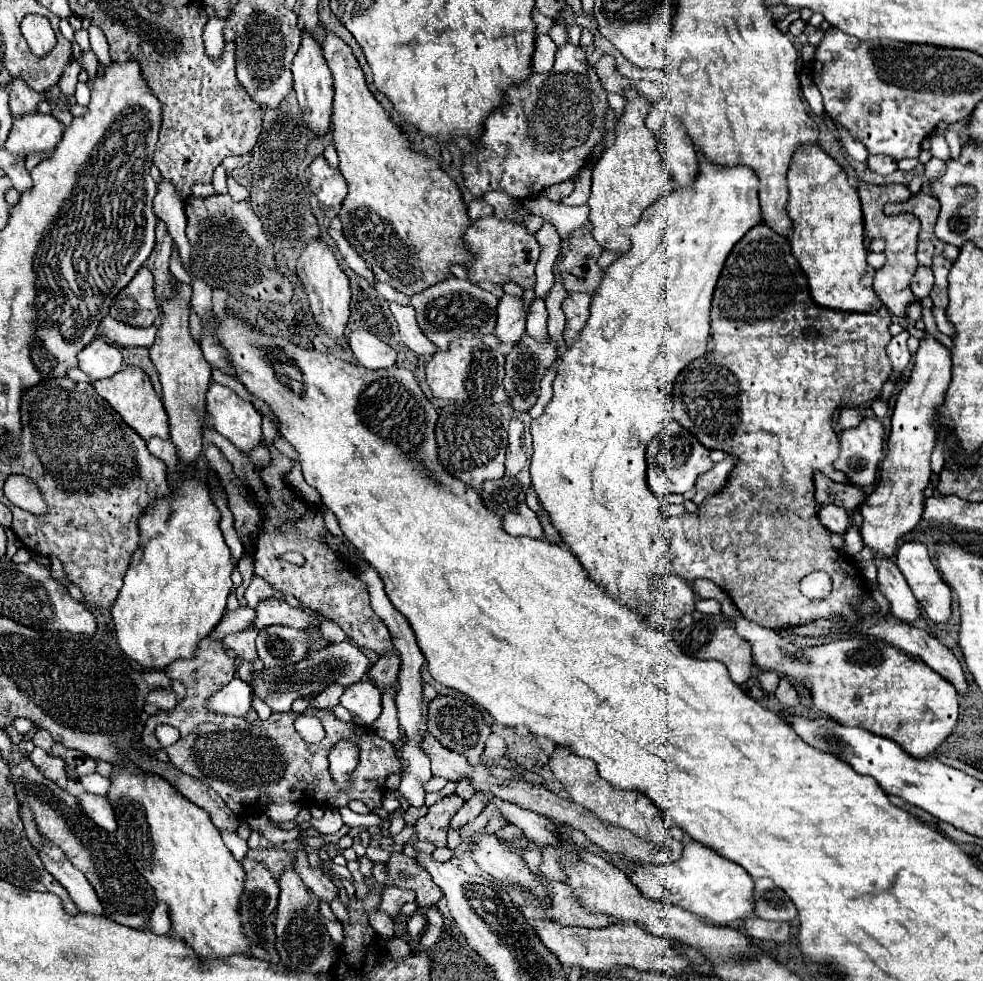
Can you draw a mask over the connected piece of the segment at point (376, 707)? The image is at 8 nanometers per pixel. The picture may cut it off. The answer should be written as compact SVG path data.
M362 678L344 690L344 694L340 696L340 704L352 714L354 724L370 728L382 712L380 698L382 692L368 678Z

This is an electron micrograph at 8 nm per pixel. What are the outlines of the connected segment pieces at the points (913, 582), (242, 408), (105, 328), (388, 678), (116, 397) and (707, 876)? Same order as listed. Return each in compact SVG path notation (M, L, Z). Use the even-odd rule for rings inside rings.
M904 542L896 552L896 564L928 618L932 622L948 622L952 614L952 590L938 574L928 548L920 542Z
M212 382L208 392L206 392L206 410L214 418L216 430L222 436L226 436L244 454L262 444L262 416L256 412L256 408L250 402L240 398L234 390Z
M106 316L100 324L100 334L118 344L118 346L150 346L154 342L154 336L156 336L156 326L148 326L148 328L138 328L138 326L130 326L130 324L124 324L124 322L118 322L110 316Z
M386 652L380 660L370 668L370 678L378 688L396 686L398 684L398 670L400 670L400 656L394 652Z
M128 366L110 378L92 382L92 386L124 418L124 422L130 424L130 428L134 428L144 440L150 440L152 436L158 436L164 440L168 438L168 434L170 434L168 432L168 414L162 406L162 400L158 398L158 394L152 388L148 374L142 368Z
M686 842L680 860L666 864L640 864L634 862L628 866L630 882L650 900L670 902L682 906L702 920L714 926L728 926L736 920L744 920L754 912L754 880L744 872L736 862L726 860L716 850L700 844Z

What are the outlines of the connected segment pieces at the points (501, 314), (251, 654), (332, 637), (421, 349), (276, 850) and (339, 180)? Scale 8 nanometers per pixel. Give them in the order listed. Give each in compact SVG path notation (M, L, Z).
M504 294L496 308L496 328L494 336L504 344L518 344L526 330L526 312L520 298Z
M246 628L242 632L236 632L236 634L230 634L226 636L222 642L232 648L240 658L248 660L248 662L254 662L258 656L256 656L256 646L254 646L254 640L258 636L258 630L254 628Z
M328 618L322 620L320 632L322 632L322 638L324 638L324 640L330 640L332 644L334 644L334 642L344 642L344 640L346 640L344 630L342 630L338 624L334 624L332 620L328 620Z
M390 304L390 310L398 322L398 332L402 342L416 354L416 356L424 356L424 358L432 358L432 354L436 352L436 346L422 334L422 330L416 324L416 316L414 316L414 308L412 306L398 306L398 304Z
M274 846L274 848L266 848L266 850L248 850L246 852L246 858L252 858L256 862L262 862L270 874L278 880L278 876L288 868L292 866L292 854L288 854L286 850L282 850L280 846Z
M318 156L310 164L310 188L316 194L316 198L326 206L340 206L348 194L346 180L340 174L340 170L330 168L324 156Z

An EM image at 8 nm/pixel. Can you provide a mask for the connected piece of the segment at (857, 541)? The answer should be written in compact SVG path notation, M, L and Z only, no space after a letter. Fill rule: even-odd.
M852 524L848 528L848 534L844 536L844 540L846 540L846 548L844 548L846 554L854 556L854 554L858 554L862 550L862 538L860 538L860 532L858 532L856 524Z

